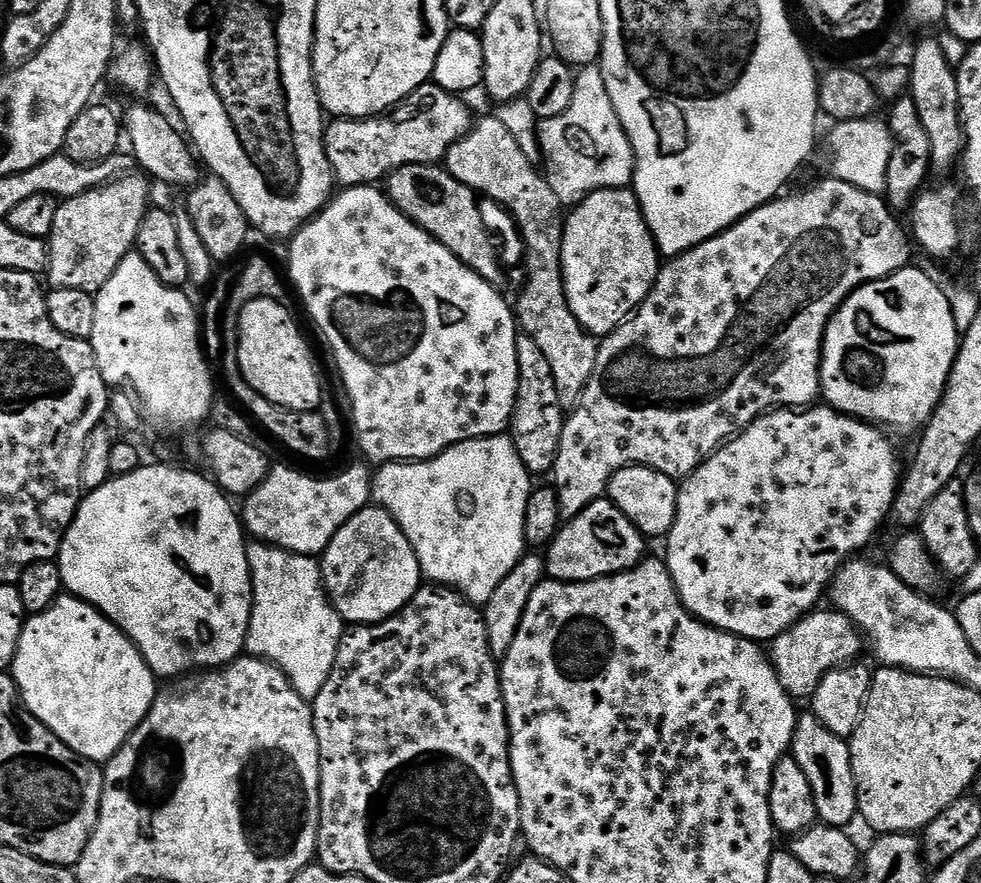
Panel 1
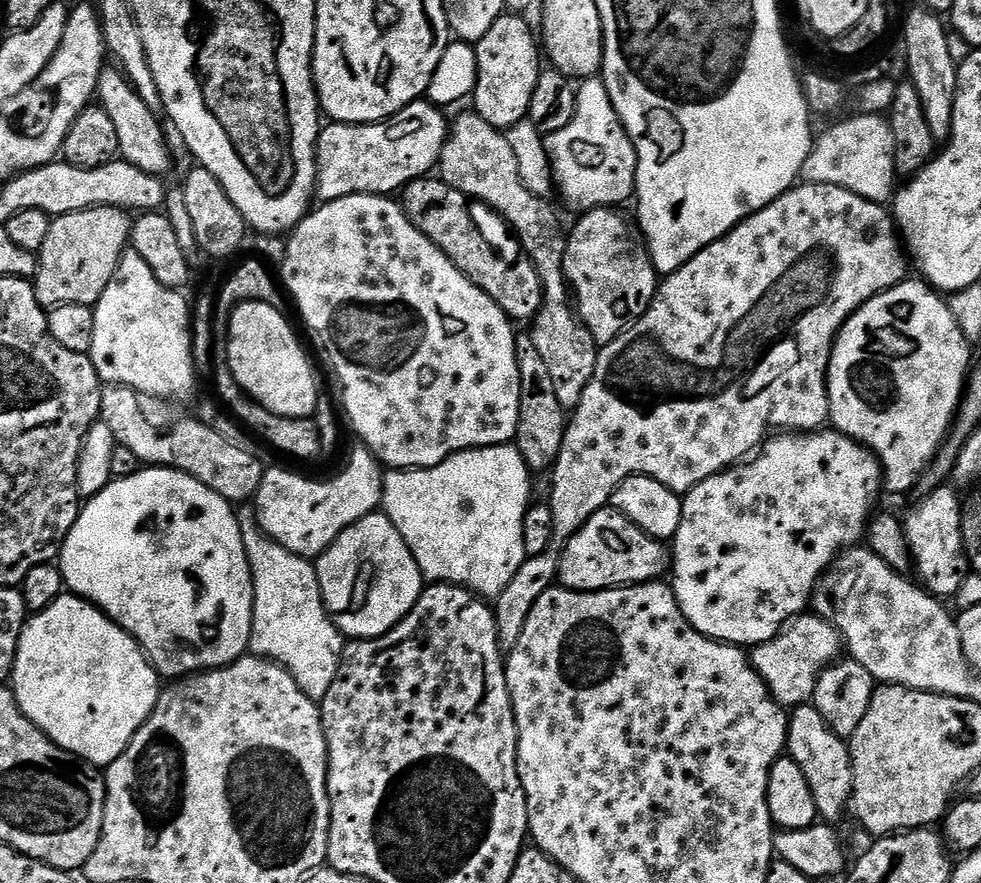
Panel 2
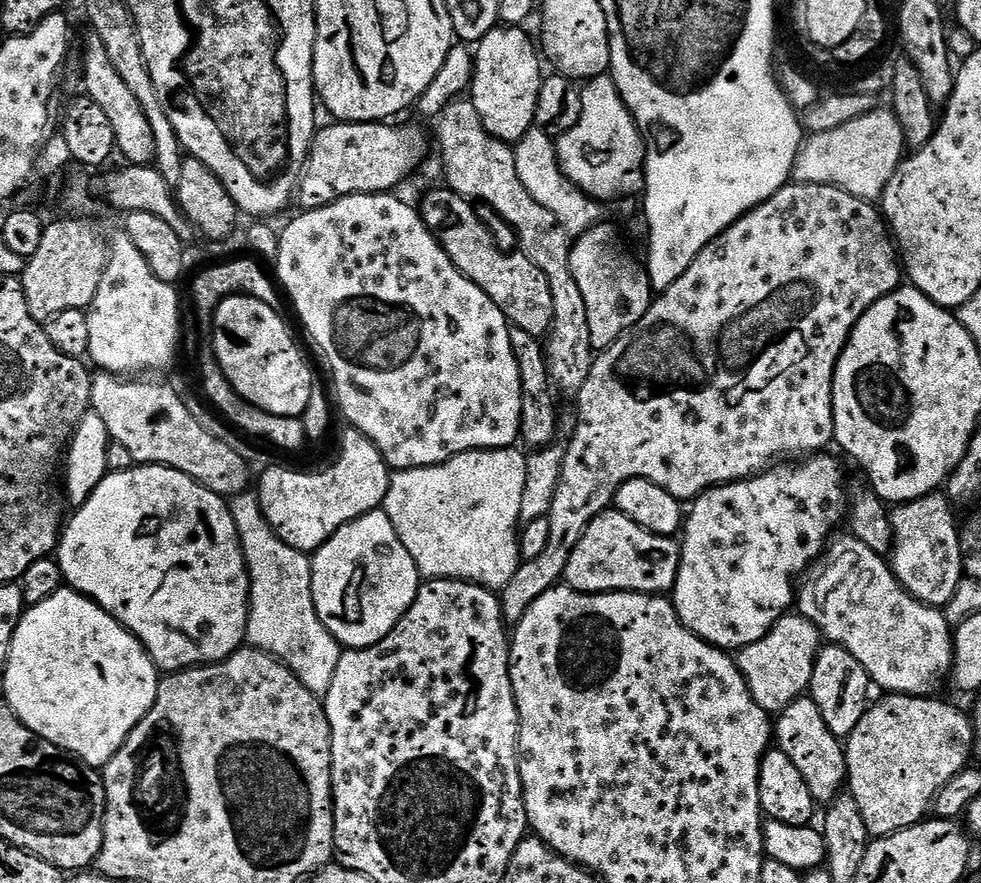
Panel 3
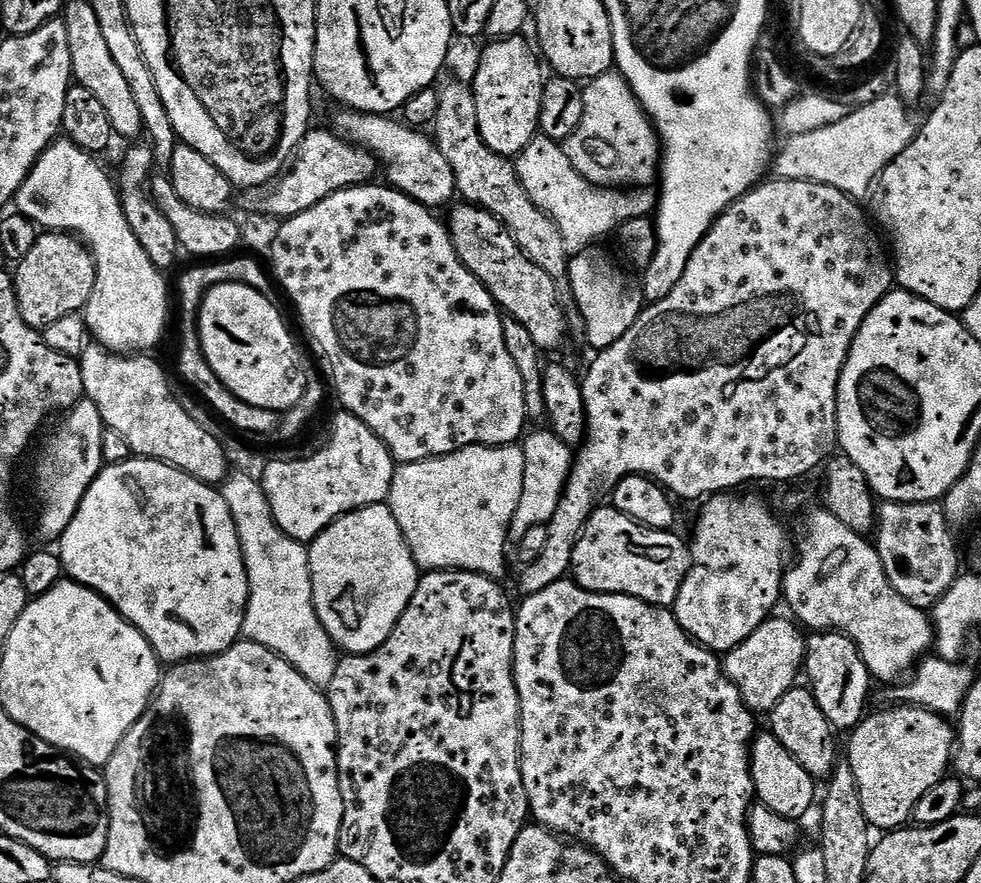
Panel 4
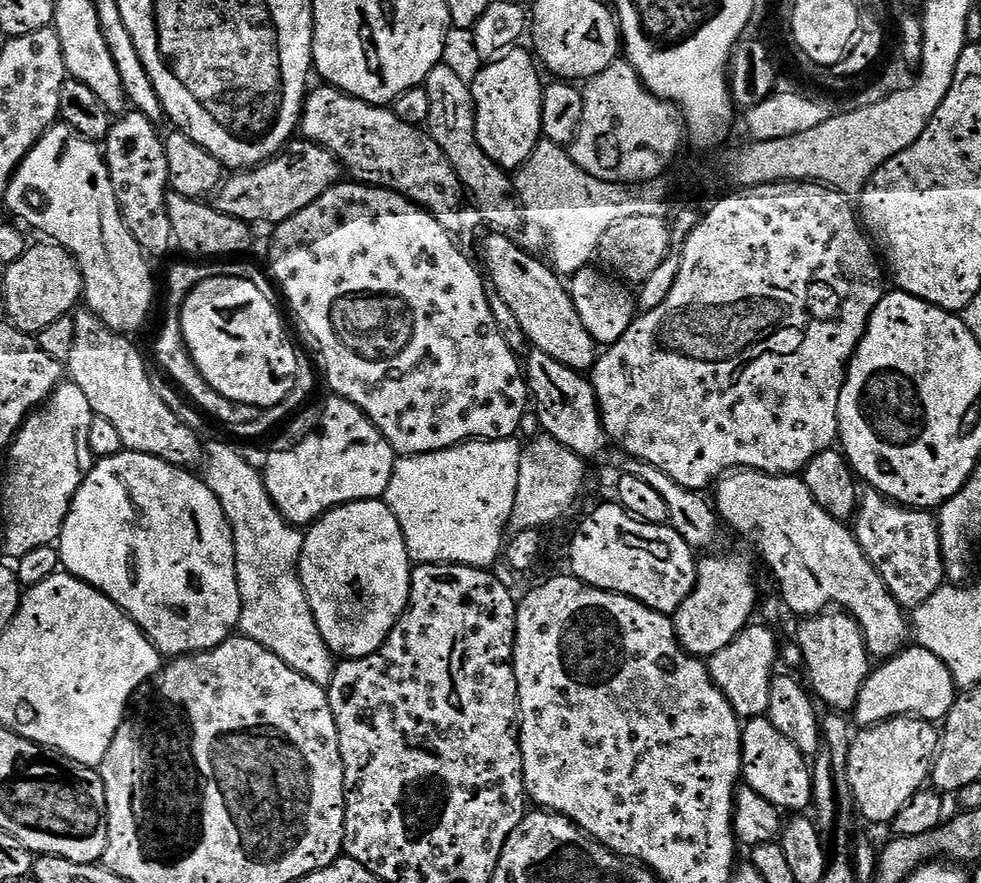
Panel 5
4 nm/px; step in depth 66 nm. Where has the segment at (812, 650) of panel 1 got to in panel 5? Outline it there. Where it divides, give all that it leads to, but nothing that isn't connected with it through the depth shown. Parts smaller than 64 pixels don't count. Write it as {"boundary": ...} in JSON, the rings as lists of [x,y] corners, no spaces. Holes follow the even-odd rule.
{"boundary":[[[749,623],[738,634],[738,638],[730,642],[730,646],[722,646],[722,650],[718,650],[718,654],[707,661],[712,681],[718,690],[722,690],[722,694],[726,694],[730,706],[744,722],[763,717],[767,713],[774,673],[777,671],[776,660],[778,664],[782,652],[781,645],[776,645],[775,634],[766,625],[756,623]]]}

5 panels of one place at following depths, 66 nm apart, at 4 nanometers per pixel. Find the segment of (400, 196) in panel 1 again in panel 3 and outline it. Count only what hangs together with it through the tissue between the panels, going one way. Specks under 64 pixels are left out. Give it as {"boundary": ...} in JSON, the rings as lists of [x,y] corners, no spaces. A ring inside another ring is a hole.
{"boundary":[[[447,186],[426,193],[424,201],[418,204],[424,225],[438,233],[440,245],[446,250],[450,262],[454,262],[463,276],[470,278],[474,286],[481,288],[496,303],[509,325],[526,330],[526,334],[534,334],[538,338],[547,337],[554,318],[554,294],[550,294],[546,274],[542,274],[538,266],[534,266],[534,262],[530,262],[530,258],[519,250],[513,250],[507,256],[496,245],[491,230],[480,221],[479,214],[472,208],[475,208],[473,201]]]}

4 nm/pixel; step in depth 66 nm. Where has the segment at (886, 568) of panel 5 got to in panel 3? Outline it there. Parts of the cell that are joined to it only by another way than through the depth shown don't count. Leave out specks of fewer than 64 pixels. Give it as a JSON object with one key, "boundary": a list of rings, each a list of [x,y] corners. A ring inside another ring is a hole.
{"boundary":[[[933,494],[912,500],[908,504],[895,505],[890,512],[892,522],[890,567],[896,576],[896,581],[918,602],[941,610],[947,609],[958,586],[965,579],[962,550],[959,548],[960,528],[958,521],[952,517],[952,511],[954,508],[947,495]]]}

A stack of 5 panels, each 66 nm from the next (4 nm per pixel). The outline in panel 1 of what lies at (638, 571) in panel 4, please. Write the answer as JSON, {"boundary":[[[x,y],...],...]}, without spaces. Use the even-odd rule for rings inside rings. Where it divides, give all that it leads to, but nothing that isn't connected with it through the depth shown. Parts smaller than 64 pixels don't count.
{"boundary":[[[601,498],[595,500],[579,515],[571,517],[571,520],[561,527],[556,539],[546,549],[546,572],[551,579],[558,580],[562,584],[585,584],[587,580],[617,576],[620,572],[632,571],[645,559],[644,544],[646,544],[645,537],[641,536],[639,530],[629,522],[626,514],[622,514],[622,510],[618,510],[611,500]]]}

